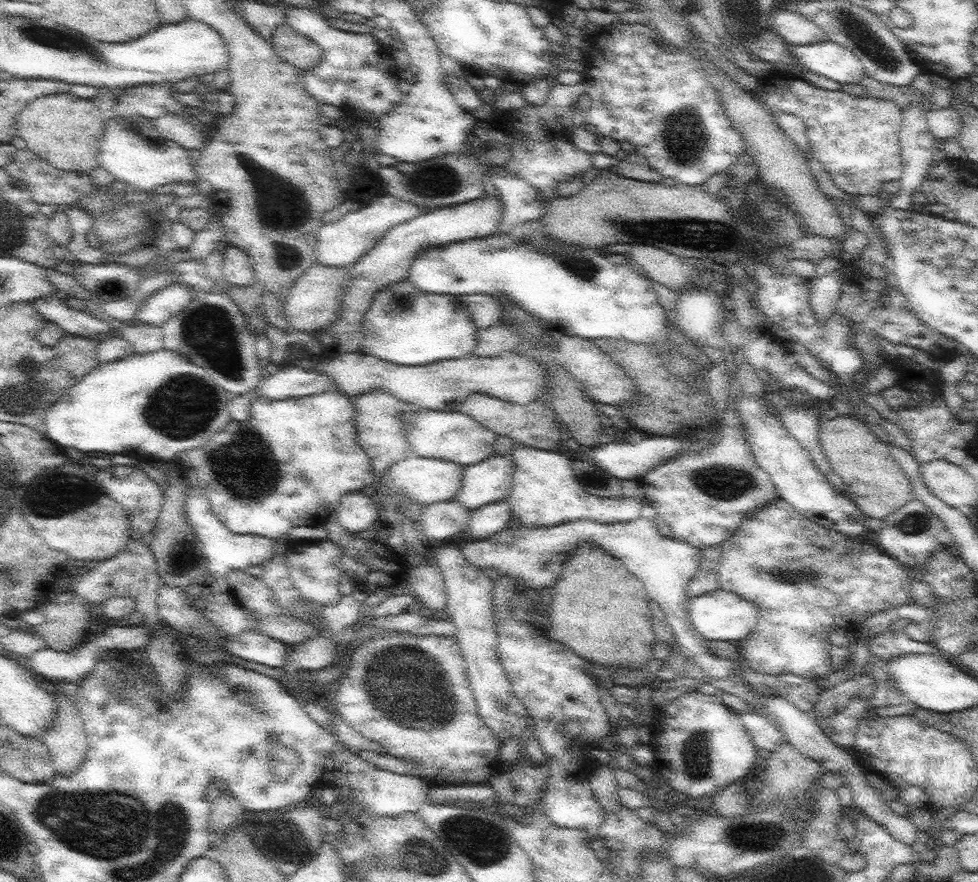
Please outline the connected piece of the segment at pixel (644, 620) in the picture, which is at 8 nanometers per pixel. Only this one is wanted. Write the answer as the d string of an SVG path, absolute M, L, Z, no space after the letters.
M585 542L577 546L571 558L563 564L555 582L551 600L551 624L545 628L547 638L567 646L573 654L601 668L647 668L651 648L657 644L649 596L643 582L633 576L621 560L611 558L599 546Z

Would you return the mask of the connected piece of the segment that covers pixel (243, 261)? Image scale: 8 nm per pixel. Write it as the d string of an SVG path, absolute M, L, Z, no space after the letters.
M231 244L223 248L223 272L221 274L223 274L221 280L233 286L257 284L251 258L241 248L231 246Z

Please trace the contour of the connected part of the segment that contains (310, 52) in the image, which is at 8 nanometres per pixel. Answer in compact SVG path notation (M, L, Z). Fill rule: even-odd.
M283 22L275 28L275 32L271 36L271 46L285 62L293 64L295 68L299 68L303 72L317 68L317 64L321 62L321 56L323 56L323 50L319 44L315 44L307 36L291 30L291 26L287 26L287 22Z

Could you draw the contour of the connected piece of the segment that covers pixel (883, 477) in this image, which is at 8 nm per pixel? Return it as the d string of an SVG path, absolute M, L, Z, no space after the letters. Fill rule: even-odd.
M829 414L827 418L829 420L821 418L817 424L821 450L825 452L829 466L841 476L843 484L847 486L847 498L859 508L863 516L883 520L889 518L889 514L895 514L895 510L899 510L907 502L915 500L909 476L887 450L887 446L867 428L867 424L849 414Z

